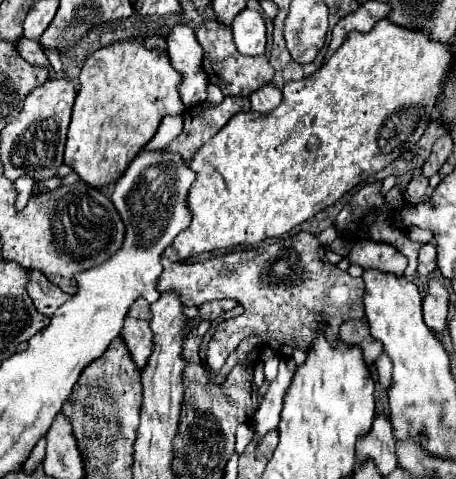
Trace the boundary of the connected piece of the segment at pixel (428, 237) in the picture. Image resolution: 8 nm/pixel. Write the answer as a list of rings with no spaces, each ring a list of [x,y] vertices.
[[[409,227],[408,236],[412,237],[412,241],[418,241],[418,243],[430,243],[434,239],[430,230],[423,230],[418,227]]]

